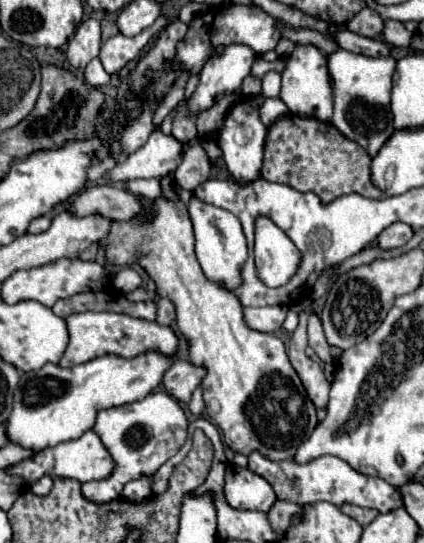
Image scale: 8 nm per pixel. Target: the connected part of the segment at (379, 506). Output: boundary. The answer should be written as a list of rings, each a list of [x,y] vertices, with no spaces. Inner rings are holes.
[[[253,452],[249,456],[249,470],[255,472],[257,476],[265,478],[273,486],[279,500],[291,500],[291,502],[301,502],[301,504],[313,504],[313,502],[323,500],[323,502],[331,502],[335,506],[355,504],[361,508],[375,508],[381,514],[403,506],[399,488],[387,484],[385,480],[359,474],[357,470],[353,470],[347,462],[343,462],[337,456],[321,456],[307,464],[295,464],[291,460],[271,462],[271,460],[263,458],[259,452]]]

